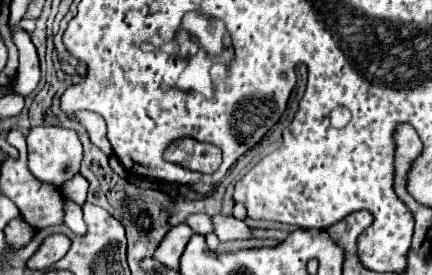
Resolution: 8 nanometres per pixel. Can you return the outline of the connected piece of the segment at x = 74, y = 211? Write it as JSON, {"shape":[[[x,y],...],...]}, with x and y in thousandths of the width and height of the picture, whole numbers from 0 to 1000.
{"shape":[[[148,727],[148,742],[153,742],[153,800],[148,800],[148,815],[171,844],[171,851],[194,851],[199,844],[199,815],[194,815],[194,800],[190,800],[190,756],[181,749],[181,742],[171,742],[167,727]]]}

